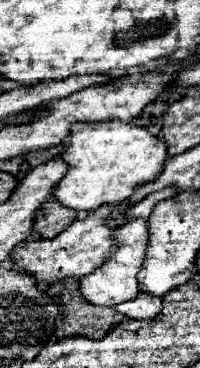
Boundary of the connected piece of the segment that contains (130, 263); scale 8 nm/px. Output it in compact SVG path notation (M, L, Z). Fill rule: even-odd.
M134 219L124 223L114 231L114 237L118 241L118 251L112 253L100 269L80 279L80 291L92 305L118 305L124 301L132 301L132 297L138 297L138 271L144 267L144 257L148 249L148 223L146 219Z

